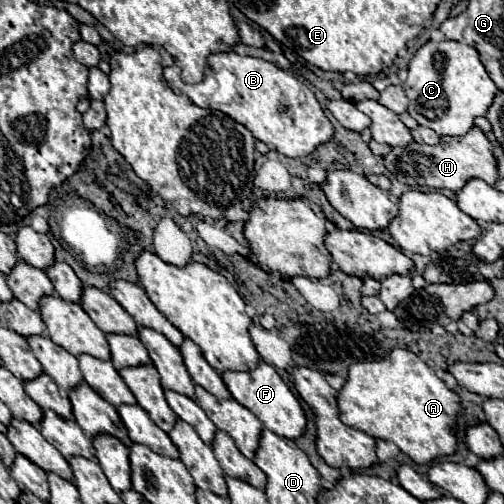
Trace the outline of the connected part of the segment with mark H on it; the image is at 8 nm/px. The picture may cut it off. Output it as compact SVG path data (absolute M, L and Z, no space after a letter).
M472 127L464 137L440 137L438 145L418 145L412 141L404 147L394 147L384 157L384 165L400 183L418 183L420 187L428 185L436 189L458 191L472 177L484 179L488 185L498 181L498 161L494 157L492 143L480 127Z

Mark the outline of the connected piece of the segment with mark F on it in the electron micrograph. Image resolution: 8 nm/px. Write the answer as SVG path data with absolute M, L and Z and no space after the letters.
M260 361L258 367L250 369L250 371L224 371L222 379L224 379L228 391L232 393L232 397L238 403L242 403L244 407L248 407L264 423L264 427L268 427L276 435L286 437L286 439L296 439L304 433L304 427L306 427L304 411L302 411L298 399L292 395L292 391L280 379L280 375L276 373L276 369L272 365Z

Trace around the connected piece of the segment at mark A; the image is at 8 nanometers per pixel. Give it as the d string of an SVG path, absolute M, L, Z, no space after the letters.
M392 349L384 359L354 363L338 393L340 421L376 439L394 443L418 465L429 464L456 449L452 427L460 407L460 397L412 351Z

